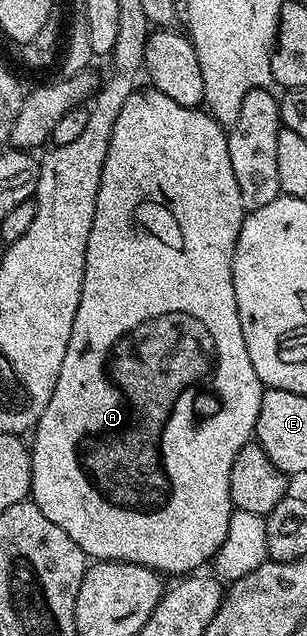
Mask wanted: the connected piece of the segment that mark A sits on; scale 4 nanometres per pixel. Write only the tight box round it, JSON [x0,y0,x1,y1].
[31,88,266,576]

